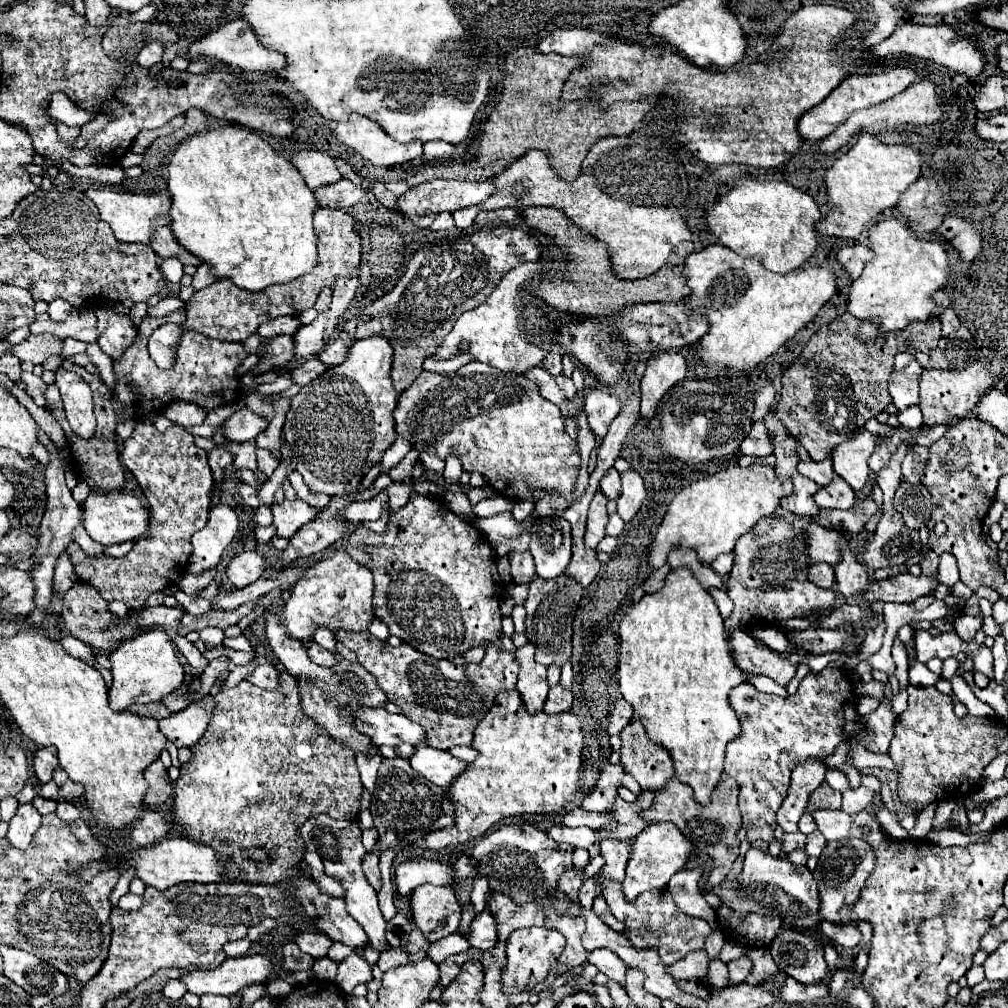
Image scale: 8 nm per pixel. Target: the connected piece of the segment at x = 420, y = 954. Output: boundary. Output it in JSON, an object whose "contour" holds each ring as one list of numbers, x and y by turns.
{"contour":[[415,927,409,935,409,943,405,945,405,949,411,953,411,959,413,961,421,961,427,957,427,949,429,949,429,941,423,937,423,933]]}

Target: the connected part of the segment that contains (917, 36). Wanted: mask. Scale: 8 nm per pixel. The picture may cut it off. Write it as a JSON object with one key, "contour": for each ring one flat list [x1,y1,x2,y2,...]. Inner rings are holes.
{"contour":[[901,25,895,29,895,33,885,39,883,43,875,45,871,49,875,55,887,57,887,55,895,55,895,53,909,53,915,57,923,57,923,59,931,59,939,65,945,65,957,73,967,73,969,77,977,77,979,73,983,73,987,59,981,53,981,49,977,45,973,45,969,39,957,35,957,31,953,27,941,25,941,27,927,27,927,25]]}

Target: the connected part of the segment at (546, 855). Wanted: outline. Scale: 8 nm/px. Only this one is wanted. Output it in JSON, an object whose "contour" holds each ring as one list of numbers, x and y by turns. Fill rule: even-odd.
{"contour":[[503,825,481,837,467,855,475,861,479,875,489,877,489,895,505,893,517,905,533,901,541,909,555,909,557,915,565,915,573,905,571,899,557,889,561,873,573,867,573,847,553,841,545,831,539,831,533,825]]}

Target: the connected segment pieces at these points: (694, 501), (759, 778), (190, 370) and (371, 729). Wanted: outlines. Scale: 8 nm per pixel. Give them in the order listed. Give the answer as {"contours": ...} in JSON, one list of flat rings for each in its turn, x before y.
{"contours":[[[759,463,747,469,733,465,707,479,691,483,689,487,685,487,675,495,665,513,665,519,653,541,649,557,651,569,659,569,673,547,693,547,693,549,675,549,673,559,667,559,667,563,673,569,689,565,689,569,693,569,693,575,705,589,723,587,723,579,709,565,703,565,701,561,711,563,717,555,731,553,735,547,735,539,747,533,761,517,773,513,773,509,779,507,779,501,789,493,793,493,793,481,789,477,785,481,779,479,773,467]],[[825,667,821,673,809,673,797,692,786,698,762,693,744,682,730,691,729,703,739,717,741,735,727,745,725,771,737,779,741,787,739,809,743,813,743,827,747,829,749,843,773,841,773,829,777,827,775,813,787,793,789,775,795,765,805,763,809,757,825,759,841,741,861,733,865,727,875,731,875,741,867,745,869,751,887,753,893,737,895,713,891,711,891,701,881,703,875,713,859,717,855,711,857,699,851,681,841,669]],[[177,309,165,317,143,317,139,325,139,335,137,341,119,357,113,361,113,373,115,373,115,397,123,405,119,419,139,419,149,413,163,413,171,403,175,401,187,401,203,407,205,411,213,411,223,405,237,403,243,393,241,393,241,377,237,373,237,367,243,363,247,357,247,351,243,343,227,343,227,341,217,341,209,339,201,333,187,331,179,343,177,349,177,363,173,369,163,371,155,365,155,361,147,353,147,339,149,333,153,333,159,325,163,323,185,323,185,309]],[[359,709,355,713,357,729,369,735,377,747,409,743,413,747,427,745,427,737,421,725,409,721,405,715,393,715,385,709]]]}

